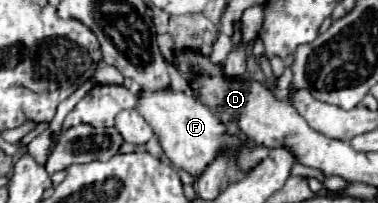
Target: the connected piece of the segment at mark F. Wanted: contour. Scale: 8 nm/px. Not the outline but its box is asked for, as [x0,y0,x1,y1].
[136,89,268,177]

